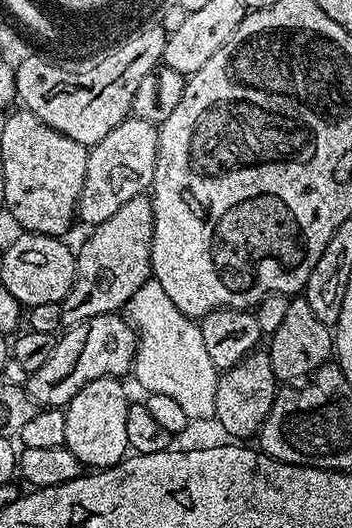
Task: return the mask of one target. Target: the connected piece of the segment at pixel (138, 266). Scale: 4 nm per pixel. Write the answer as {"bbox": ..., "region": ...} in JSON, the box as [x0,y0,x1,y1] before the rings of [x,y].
{"bbox":[60,195,154,327],"region":[[[141,195],[130,199],[130,203],[122,203],[122,207],[118,207],[118,211],[114,211],[114,215],[110,215],[110,219],[106,219],[101,225],[95,226],[91,230],[92,233],[84,242],[81,243],[80,249],[75,250],[76,255],[76,278],[70,287],[70,291],[66,295],[66,299],[61,301],[60,306],[60,323],[61,326],[71,327],[80,325],[83,321],[89,321],[91,317],[100,317],[103,313],[114,313],[123,310],[128,304],[128,300],[134,295],[134,291],[138,291],[138,287],[142,287],[142,283],[146,283],[152,277],[152,236],[154,235],[154,211],[152,210],[152,198],[148,195]]]}

